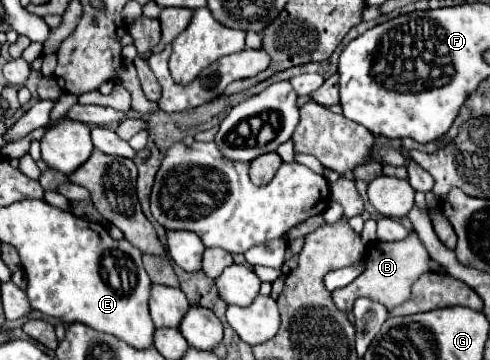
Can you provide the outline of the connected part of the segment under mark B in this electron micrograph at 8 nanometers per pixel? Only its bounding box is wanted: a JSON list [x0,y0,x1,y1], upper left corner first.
[333,233,429,313]

